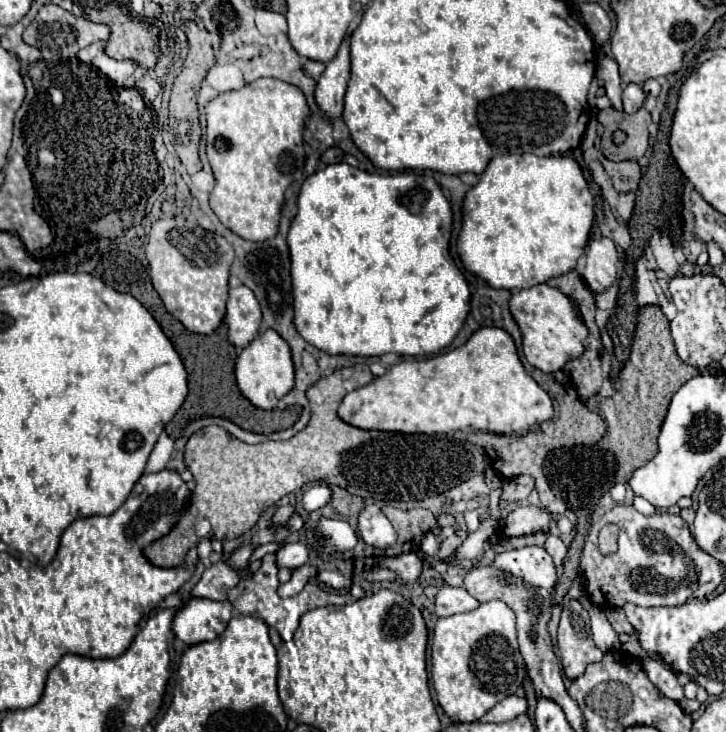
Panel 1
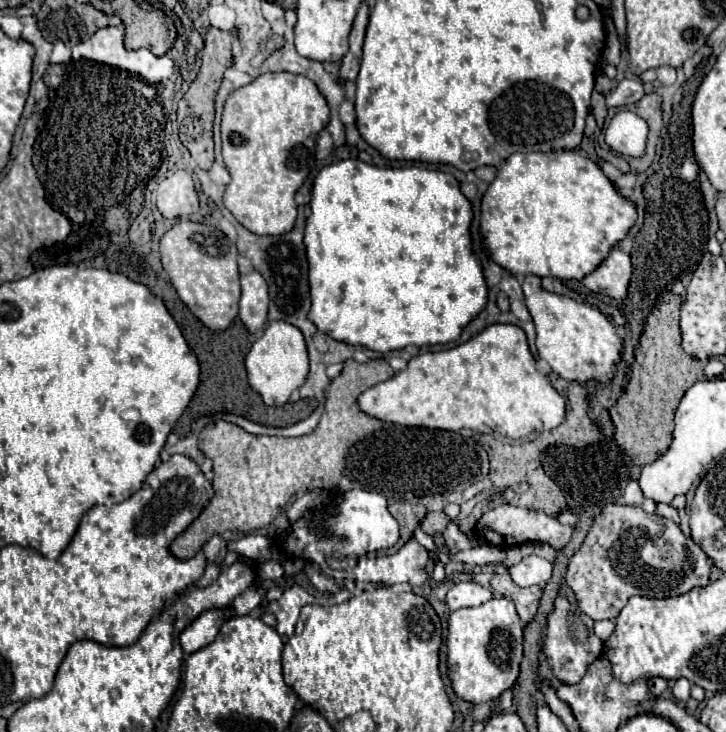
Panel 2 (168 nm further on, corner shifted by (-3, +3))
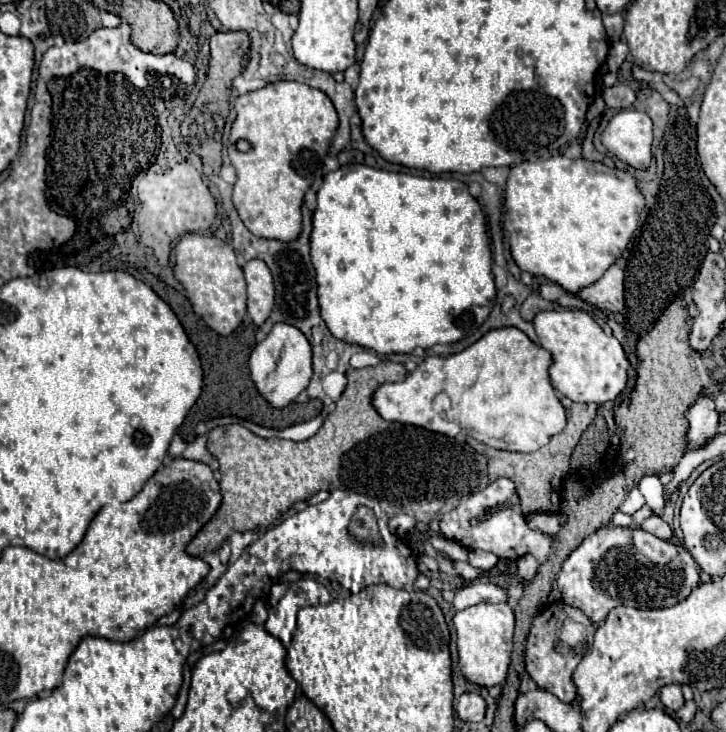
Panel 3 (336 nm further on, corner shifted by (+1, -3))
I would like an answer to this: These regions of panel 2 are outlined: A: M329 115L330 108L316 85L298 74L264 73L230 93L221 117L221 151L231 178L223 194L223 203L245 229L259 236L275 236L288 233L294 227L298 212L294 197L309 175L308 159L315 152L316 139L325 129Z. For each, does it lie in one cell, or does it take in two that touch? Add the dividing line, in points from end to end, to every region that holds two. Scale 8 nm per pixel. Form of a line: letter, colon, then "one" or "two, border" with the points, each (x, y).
A: one

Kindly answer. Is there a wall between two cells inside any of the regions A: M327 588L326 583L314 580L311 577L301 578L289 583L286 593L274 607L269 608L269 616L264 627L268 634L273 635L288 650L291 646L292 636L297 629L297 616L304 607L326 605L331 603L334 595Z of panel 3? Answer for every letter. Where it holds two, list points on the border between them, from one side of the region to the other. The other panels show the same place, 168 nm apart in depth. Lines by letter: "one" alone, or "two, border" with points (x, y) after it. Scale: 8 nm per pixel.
A: one

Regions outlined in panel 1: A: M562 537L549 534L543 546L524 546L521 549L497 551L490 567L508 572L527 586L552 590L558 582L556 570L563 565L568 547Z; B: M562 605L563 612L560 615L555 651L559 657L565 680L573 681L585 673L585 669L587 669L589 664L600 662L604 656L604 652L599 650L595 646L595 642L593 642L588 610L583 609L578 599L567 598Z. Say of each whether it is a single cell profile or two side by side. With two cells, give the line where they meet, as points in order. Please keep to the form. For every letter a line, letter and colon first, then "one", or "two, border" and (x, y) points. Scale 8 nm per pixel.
A: two, border (541, 547), (550, 555), (556, 569)
B: one

